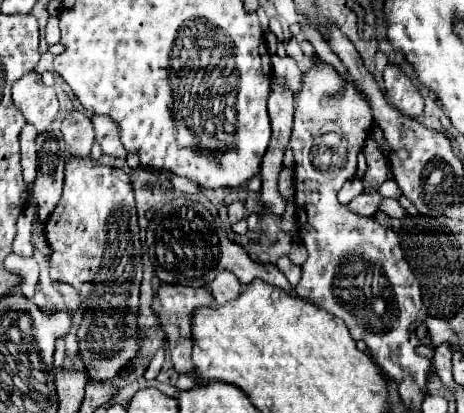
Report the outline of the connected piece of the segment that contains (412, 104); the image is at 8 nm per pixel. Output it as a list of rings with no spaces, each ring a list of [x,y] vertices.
[[[387,64],[383,70],[385,78],[385,96],[387,100],[409,118],[419,118],[423,112],[423,96],[407,78],[407,74],[397,64]]]

